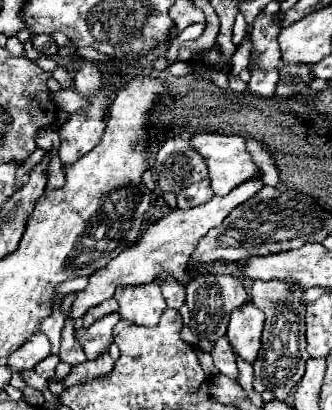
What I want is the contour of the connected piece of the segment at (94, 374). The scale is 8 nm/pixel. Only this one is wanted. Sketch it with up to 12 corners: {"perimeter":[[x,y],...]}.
{"perimeter":[[103,354],[73,366],[65,388],[107,376],[115,362]]}

